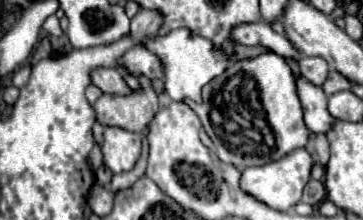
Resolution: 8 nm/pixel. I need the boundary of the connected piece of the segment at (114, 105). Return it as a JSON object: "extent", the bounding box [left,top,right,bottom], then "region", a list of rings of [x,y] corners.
{"extent":[94,84,160,132],"region":[[[148,84],[148,88],[138,88],[132,94],[116,96],[102,94],[94,104],[98,122],[104,126],[120,126],[130,132],[144,132],[156,112],[160,110],[158,94]]]}

